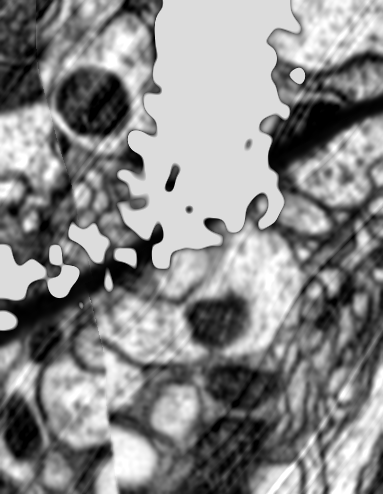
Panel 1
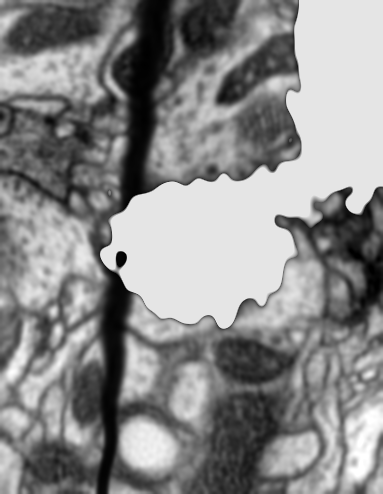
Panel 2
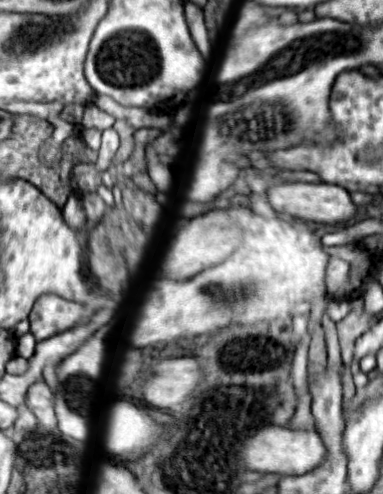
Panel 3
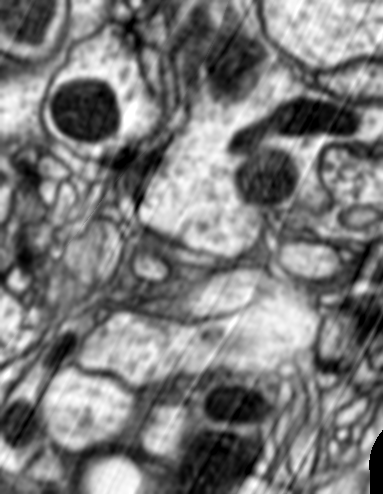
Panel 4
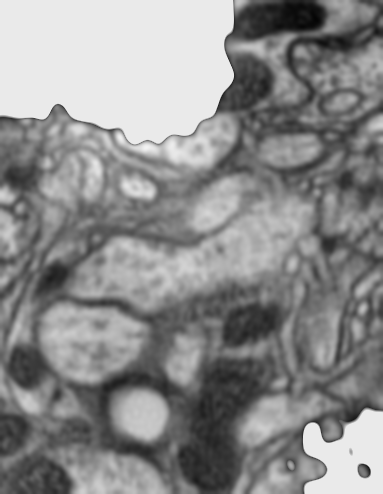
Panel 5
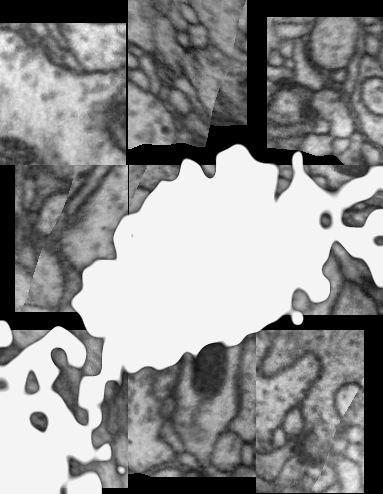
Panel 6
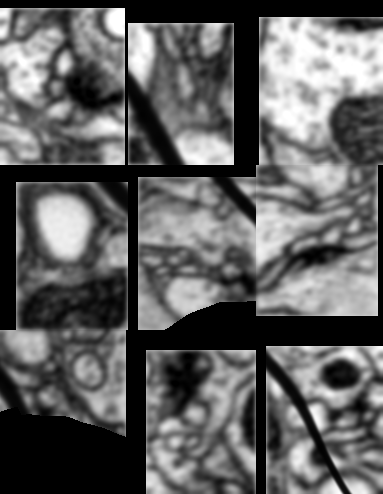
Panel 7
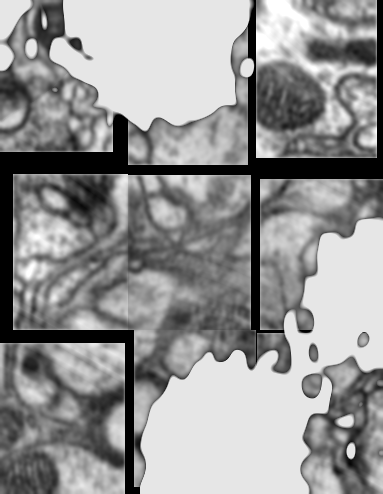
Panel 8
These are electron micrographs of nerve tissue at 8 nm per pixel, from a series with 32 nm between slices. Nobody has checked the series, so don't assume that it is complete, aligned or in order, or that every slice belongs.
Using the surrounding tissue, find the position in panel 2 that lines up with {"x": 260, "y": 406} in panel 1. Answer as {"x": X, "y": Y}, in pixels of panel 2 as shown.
{"x": 273, "y": 379}

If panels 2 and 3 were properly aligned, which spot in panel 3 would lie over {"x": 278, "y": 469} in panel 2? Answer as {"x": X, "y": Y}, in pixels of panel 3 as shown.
{"x": 273, "y": 463}

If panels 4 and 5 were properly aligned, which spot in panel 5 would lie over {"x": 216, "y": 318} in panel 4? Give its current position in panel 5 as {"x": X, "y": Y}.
{"x": 211, "y": 235}

